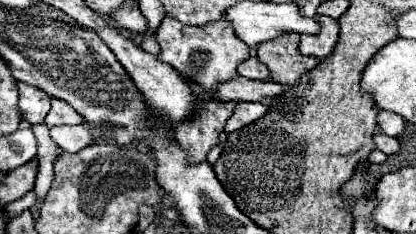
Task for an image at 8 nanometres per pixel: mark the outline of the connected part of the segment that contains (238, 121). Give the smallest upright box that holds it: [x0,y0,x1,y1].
[225,103,267,133]

